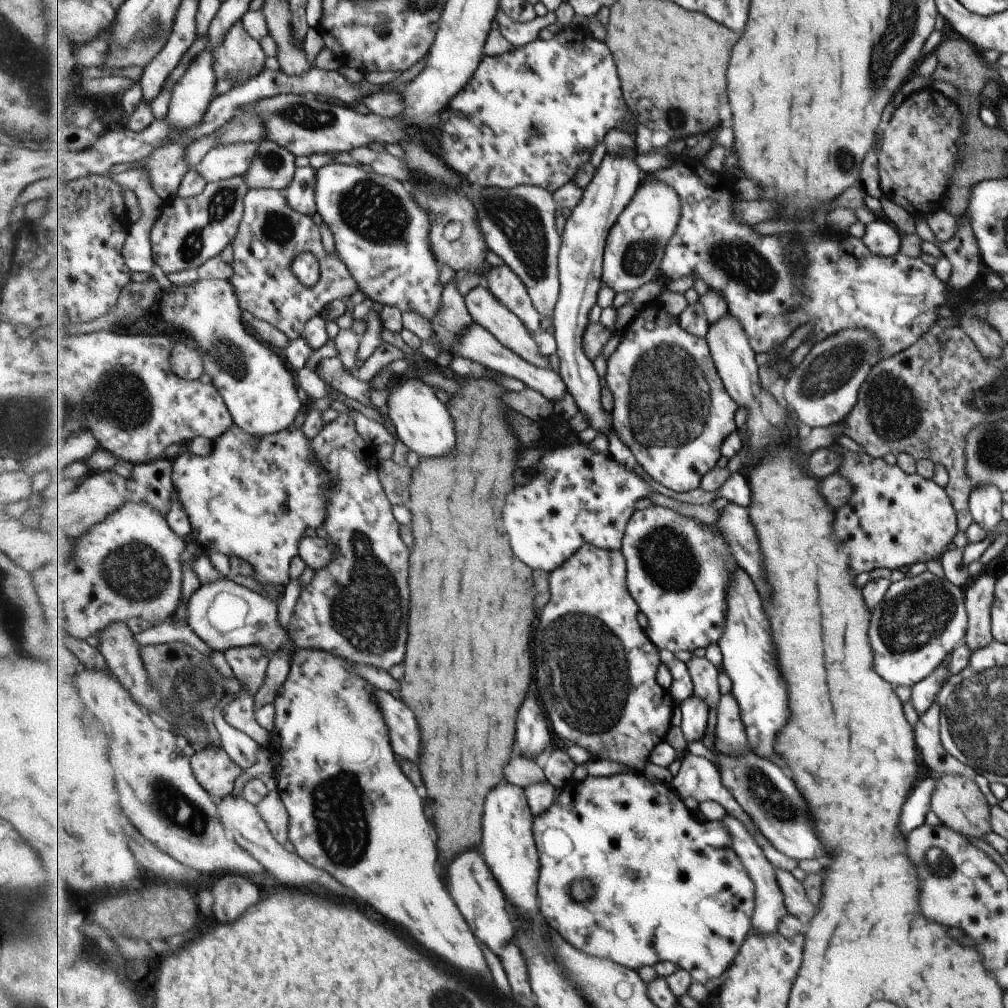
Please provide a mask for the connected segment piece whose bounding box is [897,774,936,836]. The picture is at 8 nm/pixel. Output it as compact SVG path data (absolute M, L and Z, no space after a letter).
M933 775L919 780L915 784L915 790L909 794L909 798L903 802L899 810L899 820L897 820L897 830L901 836L911 832L915 826L923 824L923 818L930 811L931 792L935 788L935 777Z

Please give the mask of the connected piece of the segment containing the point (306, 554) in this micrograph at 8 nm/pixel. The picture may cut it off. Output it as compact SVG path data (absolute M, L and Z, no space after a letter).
M319 536L303 538L303 542L299 542L299 550L301 558L315 572L327 568L337 556L341 556L337 544L331 538L323 539Z

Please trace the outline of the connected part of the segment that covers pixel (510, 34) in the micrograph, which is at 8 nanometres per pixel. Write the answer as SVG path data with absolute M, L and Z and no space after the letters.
M498 10L496 20L502 36L514 47L520 47L535 42L539 38L541 30L556 23L556 16L555 12L548 10L544 16L537 16L531 22L520 23L511 20L503 10Z

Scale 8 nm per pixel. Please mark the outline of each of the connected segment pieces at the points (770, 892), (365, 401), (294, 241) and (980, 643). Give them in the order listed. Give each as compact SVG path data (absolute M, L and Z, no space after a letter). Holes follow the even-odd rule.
M727 815L723 823L729 828L731 838L733 838L733 846L739 858L742 859L743 866L747 868L747 872L754 879L755 888L757 888L755 914L753 914L753 929L759 934L775 934L779 930L779 922L782 922L785 916L790 914L783 896L783 890L777 882L777 870L775 866L767 860L767 855L763 852L763 848L757 844L755 836L751 834L751 830L735 816Z
M337 357L323 359L315 368L317 374L331 386L349 398L357 400L365 406L371 406L371 390L368 382L361 382L345 368L342 360Z
M251 188L244 208L238 236L232 243L235 260L234 275L230 280L238 291L239 304L259 320L279 328L290 340L299 340L311 318L320 315L329 302L353 296L358 290L358 282L336 250L333 254L325 250L321 230L313 218L291 208L283 191ZM252 239L266 248L266 256L261 260L255 254L251 255ZM303 252L311 252L320 259L320 281L315 286L305 286L291 270L291 264Z
M980 573L976 578L968 580L963 587L967 628L961 642L965 642L970 651L983 648L993 640L990 608L994 582L994 577Z

